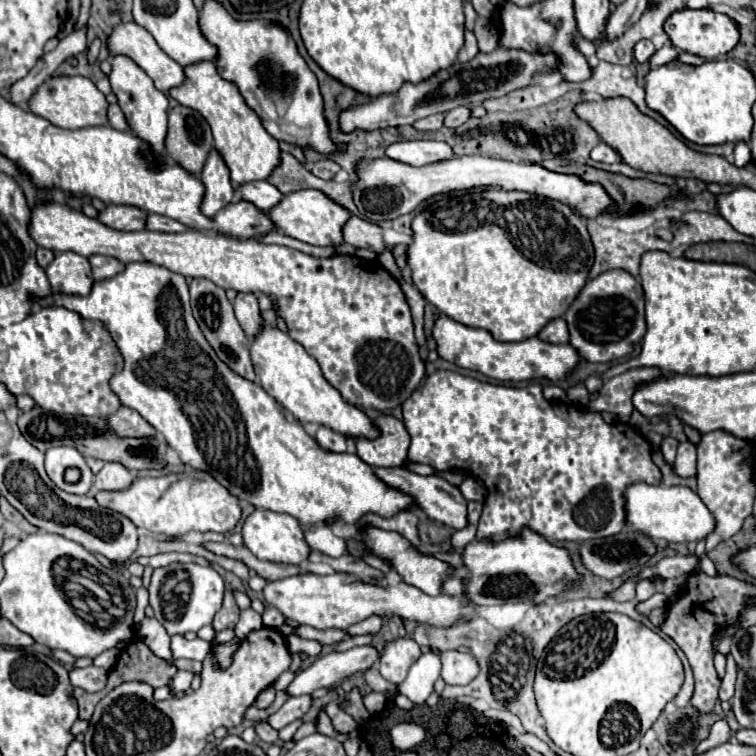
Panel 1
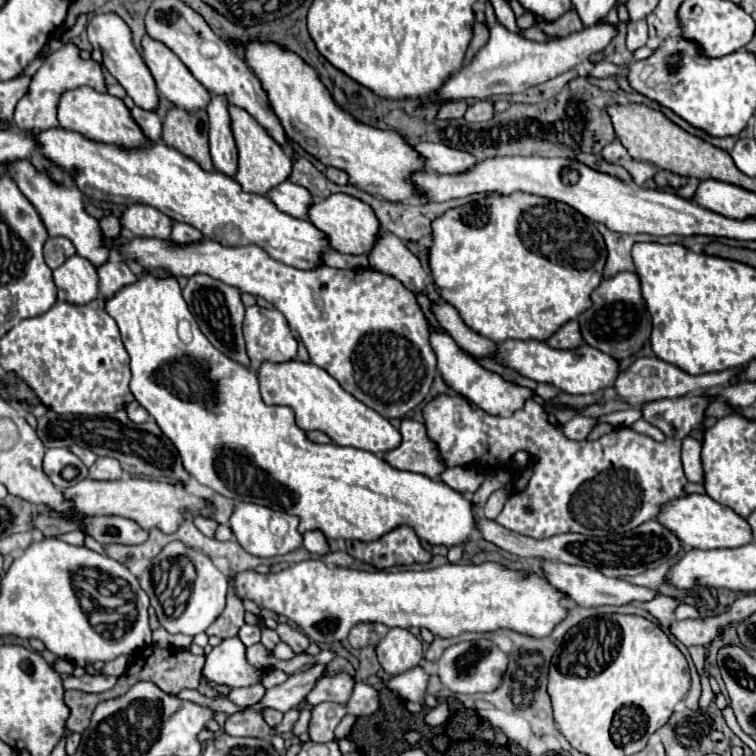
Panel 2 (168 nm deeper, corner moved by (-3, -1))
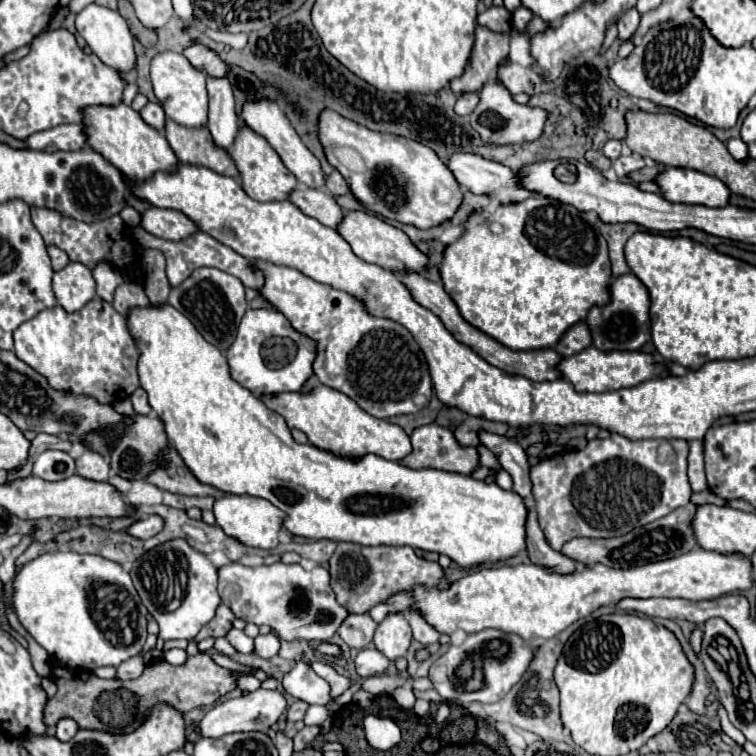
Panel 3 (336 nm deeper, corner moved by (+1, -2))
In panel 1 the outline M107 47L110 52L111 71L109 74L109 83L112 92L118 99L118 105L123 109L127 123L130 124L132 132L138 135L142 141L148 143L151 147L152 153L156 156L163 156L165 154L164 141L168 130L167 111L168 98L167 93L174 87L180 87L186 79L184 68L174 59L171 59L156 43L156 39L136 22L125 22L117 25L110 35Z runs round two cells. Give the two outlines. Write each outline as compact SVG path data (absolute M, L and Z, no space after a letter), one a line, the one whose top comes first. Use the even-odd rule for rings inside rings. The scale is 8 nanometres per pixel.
M125 22L117 25L110 35L107 47L111 55L126 55L135 61L141 69L152 79L154 86L167 94L174 87L180 87L186 79L184 68L171 59L156 43L156 39L136 22Z
M110 55L109 61L112 65L109 83L112 92L118 99L117 104L123 109L127 123L132 128L132 132L150 145L152 153L156 156L163 156L165 154L164 141L168 130L167 111L169 111L169 101L167 95L154 86L154 82L144 72L144 69L136 65L130 57Z

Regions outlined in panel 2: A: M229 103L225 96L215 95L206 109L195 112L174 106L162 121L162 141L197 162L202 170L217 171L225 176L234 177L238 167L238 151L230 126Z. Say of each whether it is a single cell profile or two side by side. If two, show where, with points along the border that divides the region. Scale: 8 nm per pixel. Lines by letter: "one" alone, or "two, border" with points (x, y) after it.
A: two, border (206, 109), (208, 117), (207, 139), (214, 170)

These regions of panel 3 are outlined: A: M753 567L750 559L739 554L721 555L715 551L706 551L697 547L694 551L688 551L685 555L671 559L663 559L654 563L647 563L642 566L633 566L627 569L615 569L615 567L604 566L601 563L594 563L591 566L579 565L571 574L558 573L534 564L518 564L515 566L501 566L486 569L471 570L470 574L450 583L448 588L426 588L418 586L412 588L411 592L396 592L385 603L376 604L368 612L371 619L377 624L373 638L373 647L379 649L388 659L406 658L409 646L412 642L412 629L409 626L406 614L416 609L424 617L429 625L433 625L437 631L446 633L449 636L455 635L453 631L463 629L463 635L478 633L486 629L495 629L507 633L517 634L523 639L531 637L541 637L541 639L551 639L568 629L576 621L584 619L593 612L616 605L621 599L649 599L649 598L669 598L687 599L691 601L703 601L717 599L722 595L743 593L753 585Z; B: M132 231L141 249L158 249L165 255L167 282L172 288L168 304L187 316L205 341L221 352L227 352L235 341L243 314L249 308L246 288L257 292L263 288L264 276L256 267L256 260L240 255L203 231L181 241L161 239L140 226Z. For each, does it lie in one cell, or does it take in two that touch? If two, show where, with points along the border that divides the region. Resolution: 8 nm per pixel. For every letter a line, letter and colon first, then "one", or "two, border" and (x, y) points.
A: two, border (405, 614), (401, 612), (389, 613), (378, 623)
B: two, border (172, 288), (198, 266), (214, 266), (224, 270), (234, 275), (245, 288)

